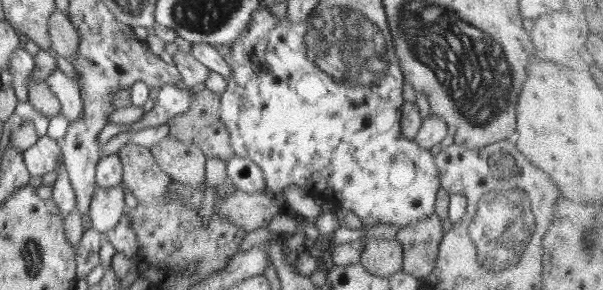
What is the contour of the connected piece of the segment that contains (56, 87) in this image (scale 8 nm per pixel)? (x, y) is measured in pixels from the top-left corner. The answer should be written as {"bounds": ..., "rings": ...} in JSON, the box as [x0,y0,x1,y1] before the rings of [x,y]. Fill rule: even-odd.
{"bounds":[47,69,84,121],"rings":[[[55,69],[47,78],[50,89],[62,104],[62,114],[67,121],[79,121],[84,112],[84,100],[81,100],[80,85],[69,79],[61,69]]]}

